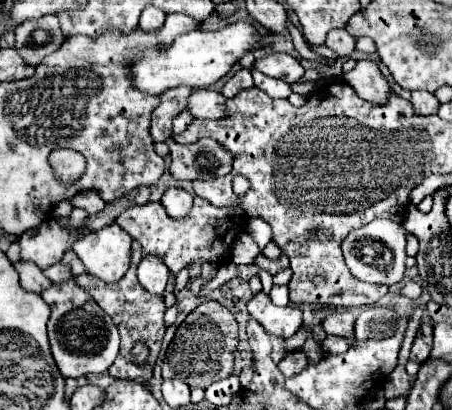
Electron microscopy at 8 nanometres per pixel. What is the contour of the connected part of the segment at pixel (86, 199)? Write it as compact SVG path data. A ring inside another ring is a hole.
M80 193L80 195L74 195L70 199L70 203L74 203L74 207L82 207L88 213L98 213L98 211L102 211L106 207L106 203L98 197L98 193Z

